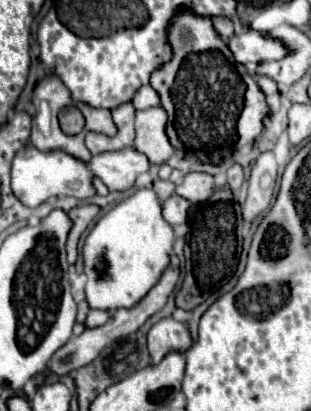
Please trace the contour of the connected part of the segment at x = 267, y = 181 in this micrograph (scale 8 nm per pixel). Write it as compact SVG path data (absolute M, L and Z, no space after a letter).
M264 152L256 160L256 164L252 168L252 176L248 180L248 198L242 208L246 222L252 222L270 206L274 186L276 186L276 176L278 176L278 172L276 172L274 154Z

